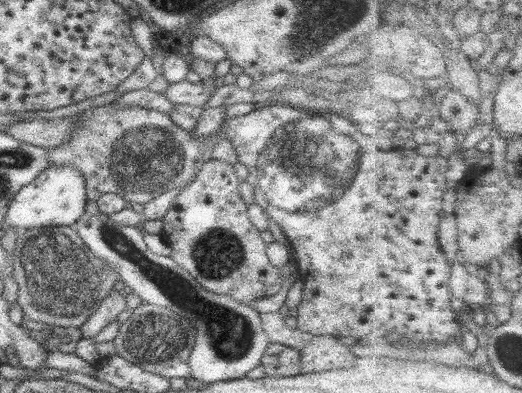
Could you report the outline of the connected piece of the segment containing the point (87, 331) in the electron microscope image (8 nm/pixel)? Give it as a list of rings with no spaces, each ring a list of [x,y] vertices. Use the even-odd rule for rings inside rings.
[[[114,292],[99,301],[97,309],[77,328],[78,337],[90,338],[99,333],[103,326],[115,320],[125,307],[124,295]]]

